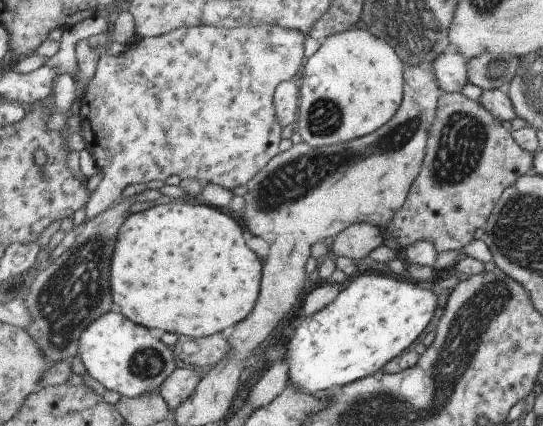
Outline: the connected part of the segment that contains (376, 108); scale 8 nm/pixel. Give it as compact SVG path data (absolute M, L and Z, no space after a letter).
M351 28L332 35L306 60L301 73L298 131L315 148L347 143L383 128L404 100L401 57L368 29Z

